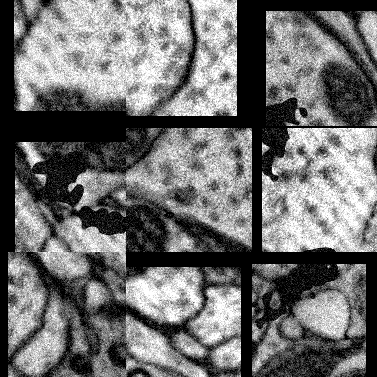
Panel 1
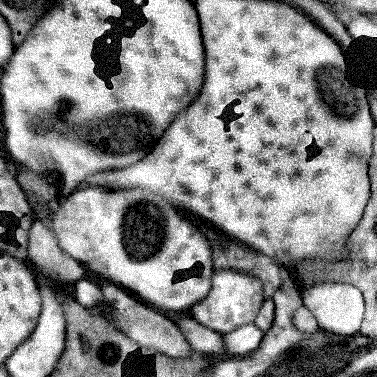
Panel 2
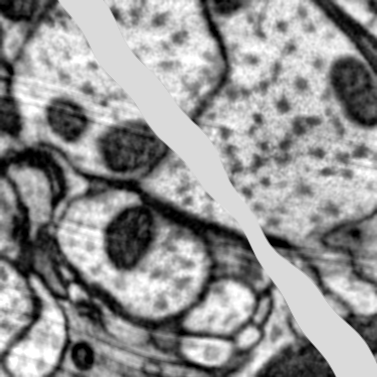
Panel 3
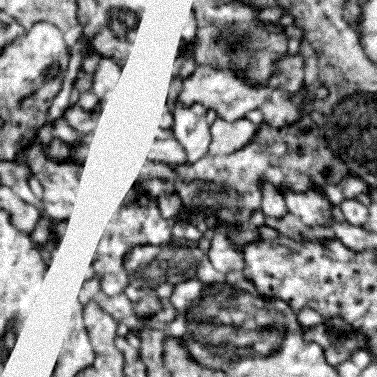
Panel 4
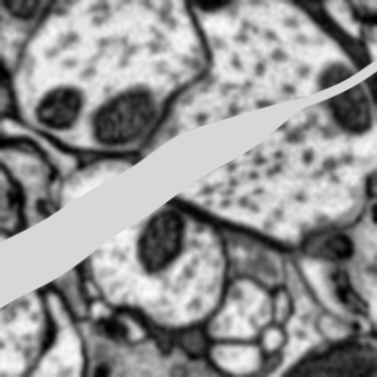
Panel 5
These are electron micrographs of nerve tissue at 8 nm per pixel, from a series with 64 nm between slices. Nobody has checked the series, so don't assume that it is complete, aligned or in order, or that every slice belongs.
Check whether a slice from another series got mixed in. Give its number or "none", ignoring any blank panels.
4

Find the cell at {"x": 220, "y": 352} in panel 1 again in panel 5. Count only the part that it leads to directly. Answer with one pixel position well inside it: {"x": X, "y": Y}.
{"x": 273, "y": 340}

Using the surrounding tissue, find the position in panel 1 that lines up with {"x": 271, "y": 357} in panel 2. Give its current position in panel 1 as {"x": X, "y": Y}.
{"x": 260, "y": 364}

